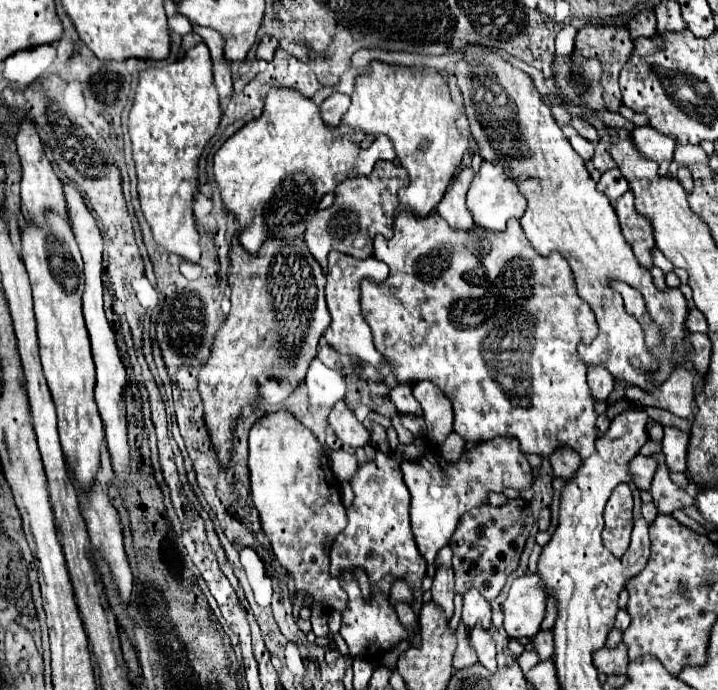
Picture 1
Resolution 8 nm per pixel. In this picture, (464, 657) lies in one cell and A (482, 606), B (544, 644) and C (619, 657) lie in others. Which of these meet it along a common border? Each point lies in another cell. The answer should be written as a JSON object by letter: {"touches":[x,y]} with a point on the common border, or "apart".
{"A":{"touches":[465,626]},"B":"apart","C":"apart"}

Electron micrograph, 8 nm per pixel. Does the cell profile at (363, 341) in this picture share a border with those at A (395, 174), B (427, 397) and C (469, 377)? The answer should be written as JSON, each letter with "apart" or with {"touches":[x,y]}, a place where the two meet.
{"A":{"touches":[346,254]},"B":"apart","C":{"touches":[360,303]}}

